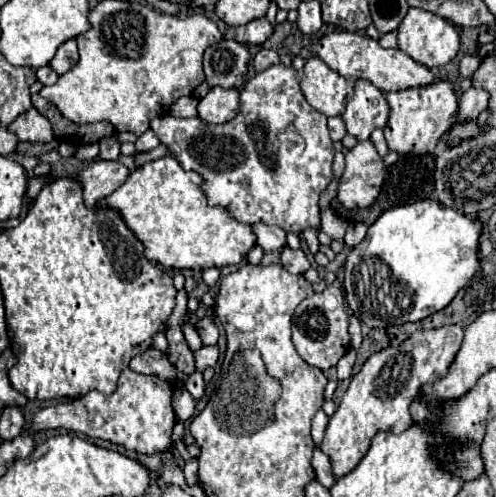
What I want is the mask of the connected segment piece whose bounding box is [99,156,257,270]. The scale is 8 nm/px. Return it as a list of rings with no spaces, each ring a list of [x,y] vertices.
[[[163,156],[159,160],[147,162],[145,166],[133,170],[123,186],[119,186],[113,194],[105,200],[99,200],[99,206],[111,206],[119,210],[133,230],[133,234],[145,244],[145,256],[165,268],[189,268],[189,270],[207,270],[207,268],[221,268],[229,264],[239,264],[243,256],[255,246],[257,236],[249,224],[237,222],[227,208],[209,206],[207,196],[201,190],[203,178],[193,170],[183,170],[181,164],[173,156]]]

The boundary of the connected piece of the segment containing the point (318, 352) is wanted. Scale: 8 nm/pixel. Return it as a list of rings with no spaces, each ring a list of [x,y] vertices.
[[[341,276],[327,286],[321,294],[313,294],[311,298],[305,298],[293,312],[293,344],[299,352],[299,356],[321,370],[329,370],[337,364],[341,356],[347,354],[351,348],[349,340],[349,316],[343,308],[343,294],[341,294]]]

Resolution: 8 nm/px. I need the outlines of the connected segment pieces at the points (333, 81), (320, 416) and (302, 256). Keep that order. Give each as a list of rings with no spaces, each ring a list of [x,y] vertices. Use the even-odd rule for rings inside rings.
[[[313,56],[305,62],[301,90],[307,102],[325,116],[341,116],[347,100],[353,96],[353,84],[333,72],[321,58]]]
[[[319,410],[313,418],[313,442],[319,446],[323,442],[323,436],[325,436],[325,428],[327,428],[327,422],[329,422],[329,416]]]
[[[285,246],[283,252],[281,252],[281,264],[291,274],[303,274],[303,272],[307,272],[311,268],[309,256],[301,248],[293,250],[289,246]]]

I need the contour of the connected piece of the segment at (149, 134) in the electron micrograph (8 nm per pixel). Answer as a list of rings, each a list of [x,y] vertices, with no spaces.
[[[149,128],[145,134],[141,134],[139,138],[137,138],[137,142],[135,142],[135,148],[137,148],[137,152],[149,152],[149,150],[153,150],[153,148],[157,148],[159,146],[159,138],[155,136],[155,132]]]

